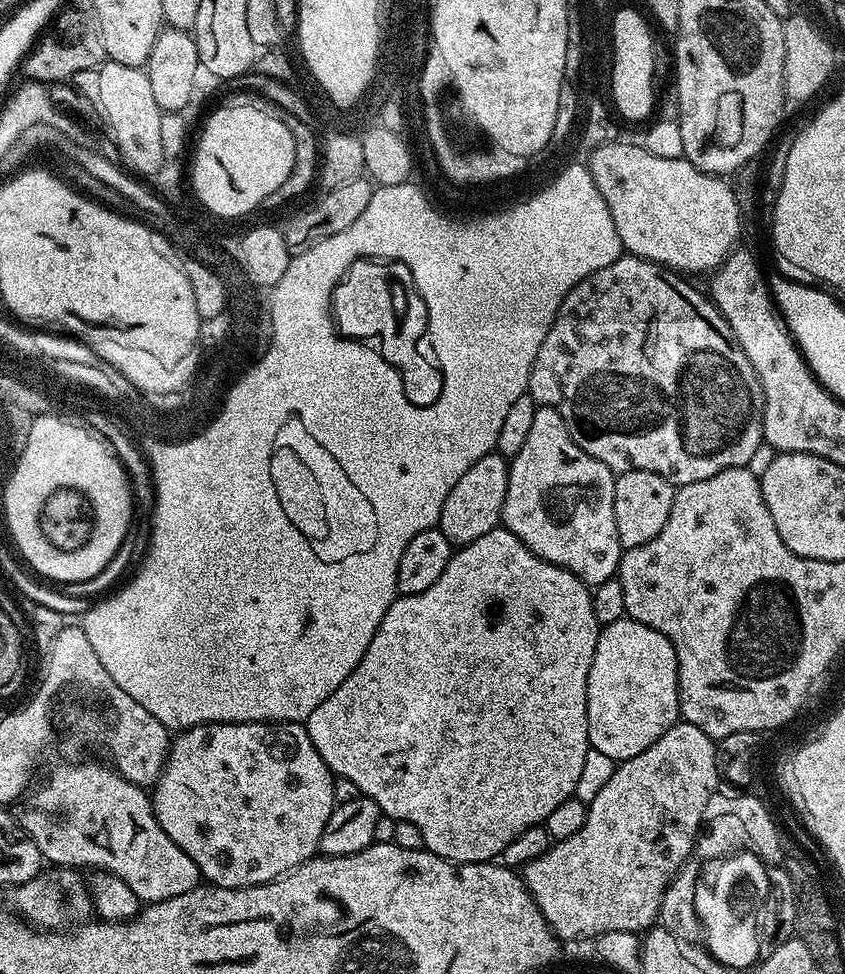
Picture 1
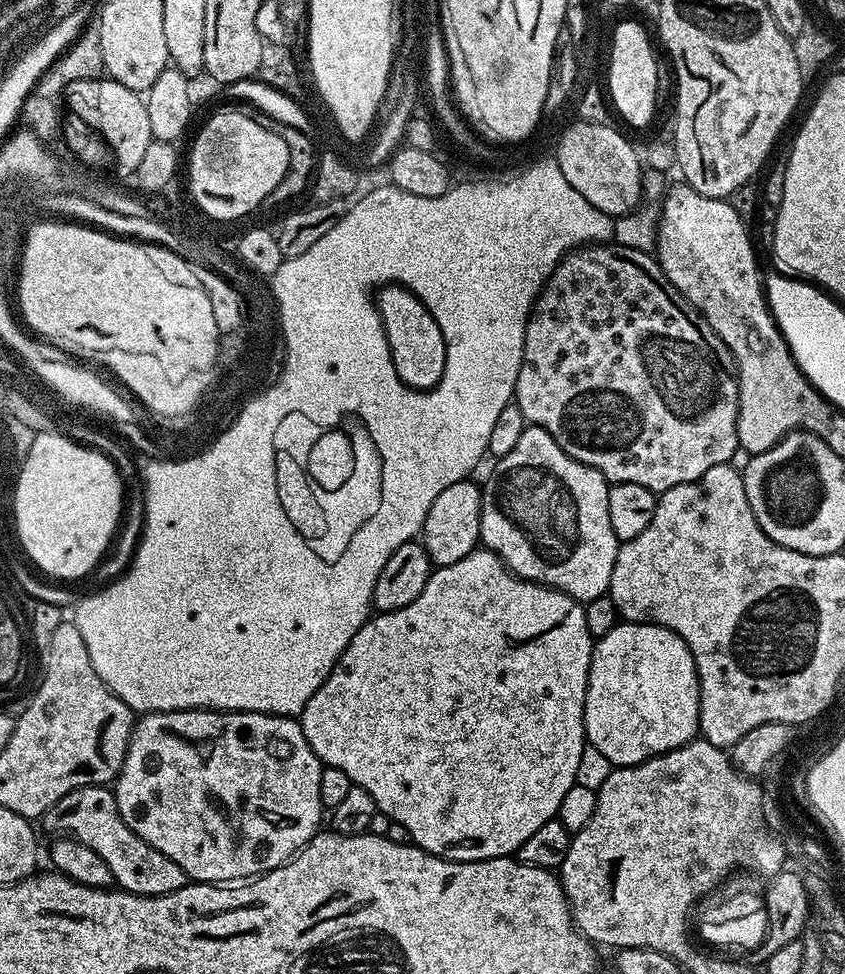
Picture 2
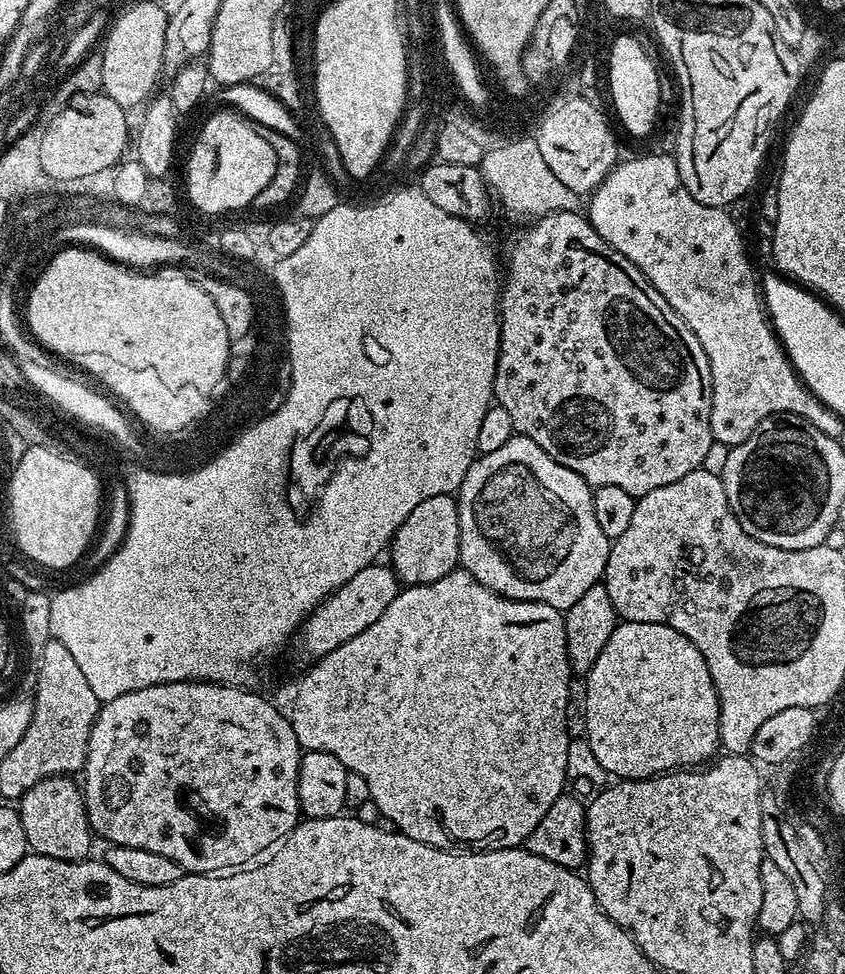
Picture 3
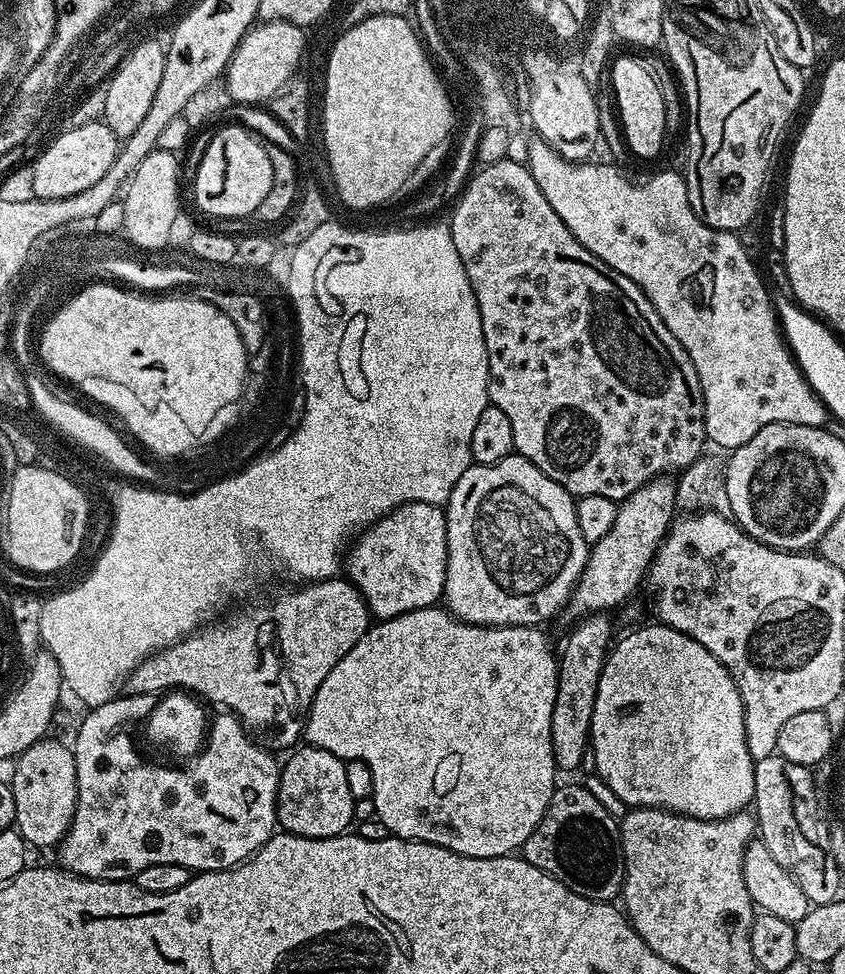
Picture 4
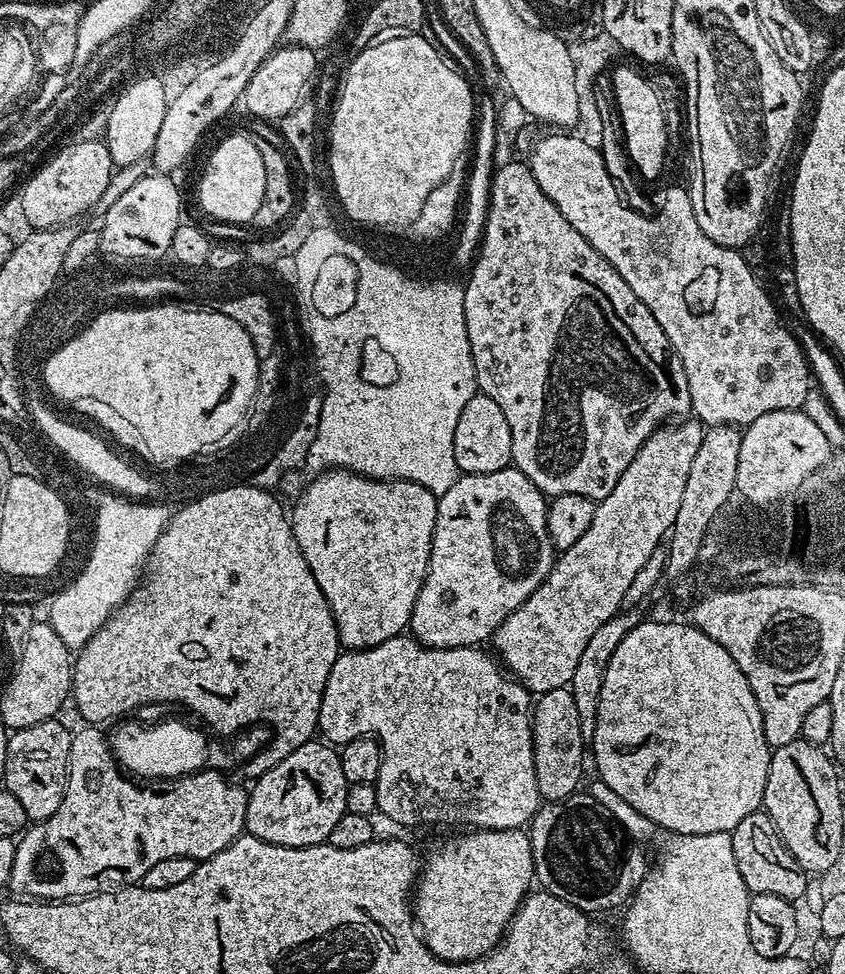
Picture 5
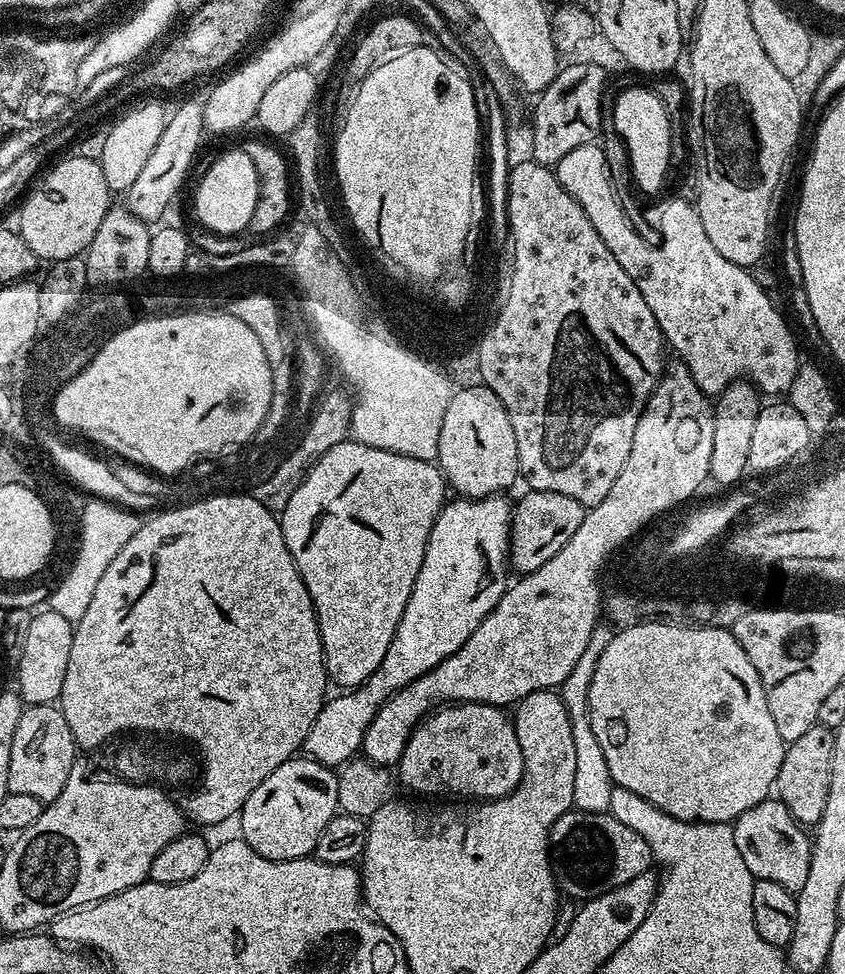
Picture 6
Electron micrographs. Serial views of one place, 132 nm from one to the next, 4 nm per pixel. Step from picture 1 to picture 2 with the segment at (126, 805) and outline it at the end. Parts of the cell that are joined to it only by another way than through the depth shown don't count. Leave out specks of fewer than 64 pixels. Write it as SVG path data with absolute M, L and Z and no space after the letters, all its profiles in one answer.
M107 787L79 788L66 794L44 813L42 823L46 831L56 832L52 834L63 833L60 831L65 828L71 839L82 842L82 846L90 846L90 850L106 862L113 881L125 892L136 896L165 896L186 883L184 872L177 864L170 862L166 854L154 850L154 846L142 842L142 838L122 822L116 809L116 797Z

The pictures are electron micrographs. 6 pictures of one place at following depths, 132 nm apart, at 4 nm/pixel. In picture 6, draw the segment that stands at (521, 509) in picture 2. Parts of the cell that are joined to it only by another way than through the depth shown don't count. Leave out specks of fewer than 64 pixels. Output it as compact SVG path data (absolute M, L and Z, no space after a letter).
M497 494L480 499L453 498L440 509L438 518L430 530L430 538L426 542L426 554L422 558L422 570L418 570L418 578L414 582L414 590L410 590L410 602L406 602L406 610L402 610L402 618L398 622L398 630L394 630L394 638L390 642L390 650L386 650L386 658L370 674L365 684L358 688L341 691L340 696L333 695L325 699L318 718L314 718L314 726L310 726L310 734L306 734L303 751L309 757L330 769L343 766L352 760L364 747L364 735L374 722L374 714L398 690L402 690L410 682L414 682L422 674L434 670L443 660L450 658L478 630L478 622L498 606L502 594L510 583L510 561L508 558L508 536L512 532L513 505L508 504L507 495Z

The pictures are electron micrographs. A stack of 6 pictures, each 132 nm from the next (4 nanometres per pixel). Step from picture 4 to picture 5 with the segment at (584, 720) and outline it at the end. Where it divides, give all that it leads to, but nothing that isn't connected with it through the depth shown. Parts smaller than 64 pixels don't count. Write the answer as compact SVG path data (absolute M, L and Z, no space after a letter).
M568 688L539 693L532 710L532 745L541 797L551 802L573 795L584 776L586 745L582 742L574 694Z

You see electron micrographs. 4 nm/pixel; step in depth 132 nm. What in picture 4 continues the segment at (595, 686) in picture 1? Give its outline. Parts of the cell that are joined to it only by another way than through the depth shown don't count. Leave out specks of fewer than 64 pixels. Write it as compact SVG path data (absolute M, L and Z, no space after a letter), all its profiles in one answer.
M659 622L648 624L645 628L636 628L629 636L624 636L619 640L620 637L609 651L604 668L600 671L598 694L594 698L590 746L594 750L597 762L595 775L604 780L606 786L621 799L623 804L634 808L664 808L668 812L681 812L683 816L693 816L699 820L721 820L732 816L735 812L747 809L753 803L756 766L752 755L746 750L742 698L738 694L736 684L730 678L726 666L722 666L722 662L718 662L718 658L714 658L714 654L710 654L710 650L706 650L706 646L694 642L694 638Z

